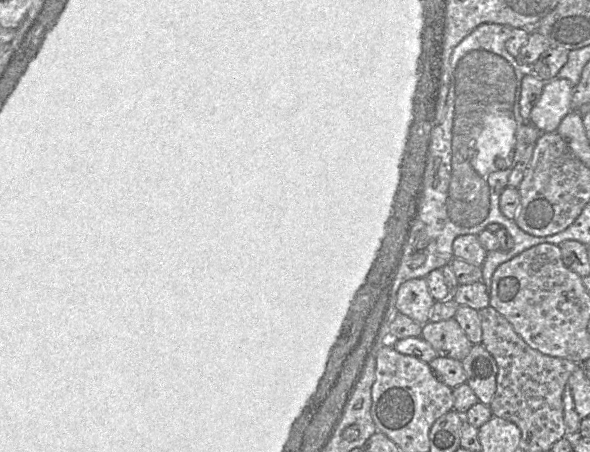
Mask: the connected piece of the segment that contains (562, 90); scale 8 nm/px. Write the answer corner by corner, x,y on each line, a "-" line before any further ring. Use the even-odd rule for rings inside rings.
567,79
544,83
538,102
530,113
530,122
542,133
556,131
561,120
572,110
574,86

